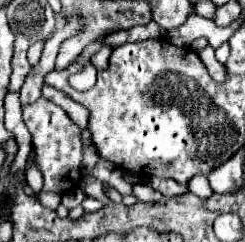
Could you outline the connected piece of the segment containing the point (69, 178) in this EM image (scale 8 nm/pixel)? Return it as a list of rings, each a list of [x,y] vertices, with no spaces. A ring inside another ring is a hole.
[[[39,98],[37,102],[23,106],[23,122],[33,136],[33,148],[37,152],[37,168],[43,174],[43,191],[64,194],[77,188],[81,180],[81,130],[57,104]]]

